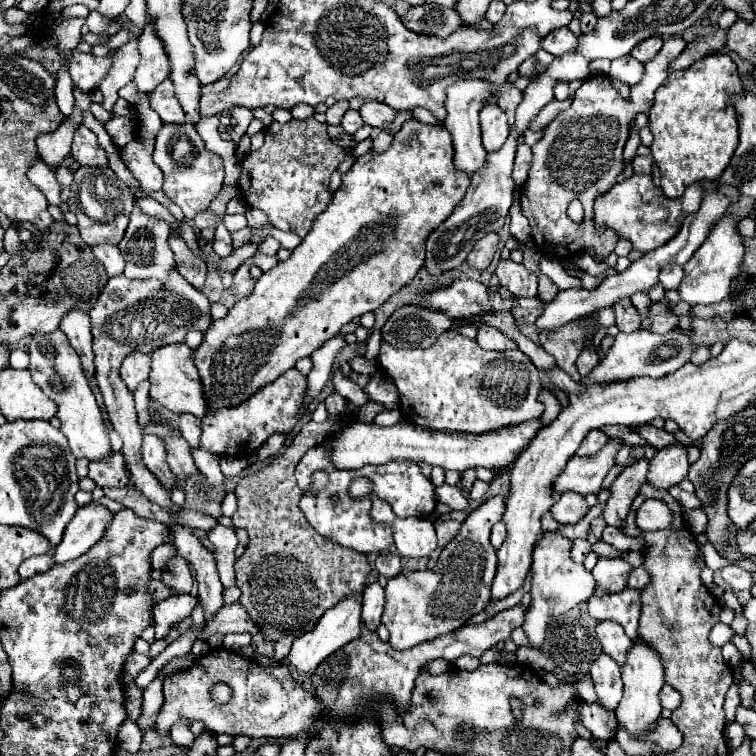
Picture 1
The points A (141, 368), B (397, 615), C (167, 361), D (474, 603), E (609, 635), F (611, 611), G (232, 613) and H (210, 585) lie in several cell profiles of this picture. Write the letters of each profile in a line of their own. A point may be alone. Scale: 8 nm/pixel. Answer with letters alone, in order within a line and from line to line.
A
B D
C
E
F
G
H

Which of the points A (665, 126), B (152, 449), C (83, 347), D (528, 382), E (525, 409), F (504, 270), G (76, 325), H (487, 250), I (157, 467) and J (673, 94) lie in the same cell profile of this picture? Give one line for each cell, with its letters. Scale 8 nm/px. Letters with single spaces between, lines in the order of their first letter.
A J
B I
C G
D E
F
H

